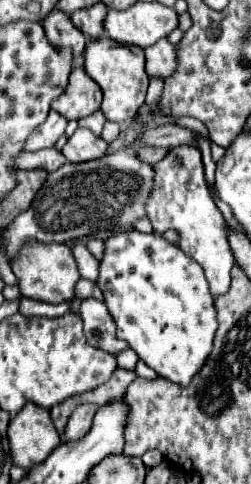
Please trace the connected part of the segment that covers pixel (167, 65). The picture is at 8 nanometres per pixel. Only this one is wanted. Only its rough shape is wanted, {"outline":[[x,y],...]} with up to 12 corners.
{"outline":[[166,39],[146,49],[148,75],[176,69],[176,45]]}

